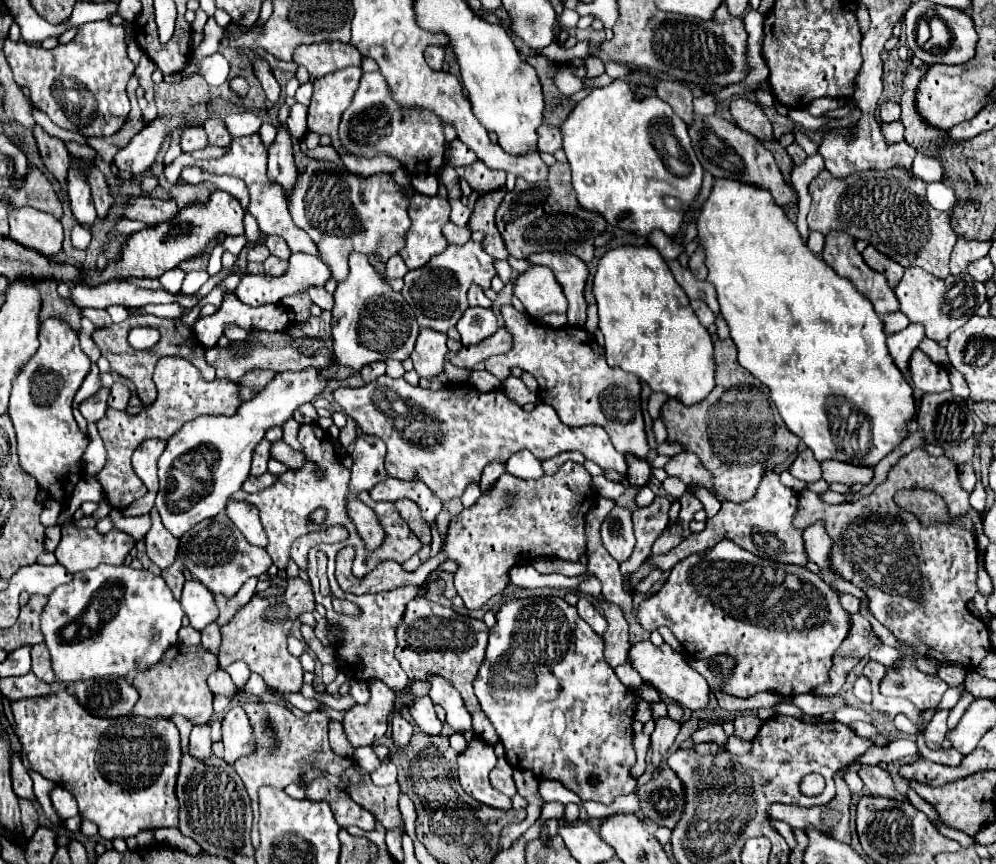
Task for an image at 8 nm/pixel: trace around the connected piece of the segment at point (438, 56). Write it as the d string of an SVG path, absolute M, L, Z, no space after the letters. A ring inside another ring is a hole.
M430 46L426 48L426 62L432 70L442 70L444 62L444 48L442 46Z

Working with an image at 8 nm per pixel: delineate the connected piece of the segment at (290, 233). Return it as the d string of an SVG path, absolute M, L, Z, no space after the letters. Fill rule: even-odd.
M252 134L252 136L234 138L230 142L230 146L228 146L228 152L222 158L216 158L216 160L200 160L198 164L200 164L200 168L204 168L210 174L234 174L236 178L242 178L246 182L248 190L250 190L250 208L248 208L248 212L256 218L260 230L267 235L277 234L278 236L282 236L288 246L290 246L292 252L306 252L306 254L318 256L316 244L290 218L288 200L284 196L284 190L278 184L274 184L274 182L268 180L268 176L266 176L266 154L268 154L268 150L264 148L260 136L258 134Z

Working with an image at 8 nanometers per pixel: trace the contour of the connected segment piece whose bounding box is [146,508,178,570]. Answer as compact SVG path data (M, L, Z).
M156 508L150 512L150 516L152 516L152 528L146 534L146 552L150 560L164 570L176 560L178 540L170 532L166 532L166 528L160 524Z

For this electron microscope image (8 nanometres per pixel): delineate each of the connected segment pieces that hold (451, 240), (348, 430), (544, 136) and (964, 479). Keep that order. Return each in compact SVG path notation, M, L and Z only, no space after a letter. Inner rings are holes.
M446 222L442 232L444 232L448 244L466 244L470 240L470 234L472 234L468 228L460 228L460 226L452 224L452 222Z
M348 418L348 424L346 428L340 430L340 436L338 436L338 442L344 446L344 448L350 448L356 440L356 422L352 418Z
M542 126L540 128L540 140L538 140L540 152L550 152L554 154L556 150L562 148L562 132L556 126Z
M967 462L964 465L959 467L959 470L962 470L959 474L959 479L961 486L967 492L971 493L974 489L975 484L977 483L977 478L975 476L972 462Z

